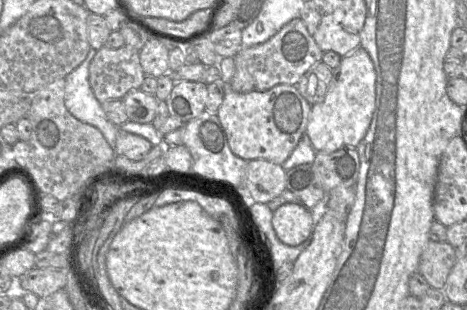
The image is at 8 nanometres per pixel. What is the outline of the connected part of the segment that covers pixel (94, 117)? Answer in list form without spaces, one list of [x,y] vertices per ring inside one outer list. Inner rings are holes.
[[[91,48],[85,60],[65,77],[64,103],[77,120],[97,128],[115,151],[118,126],[107,119],[89,84],[89,66],[97,51]]]

